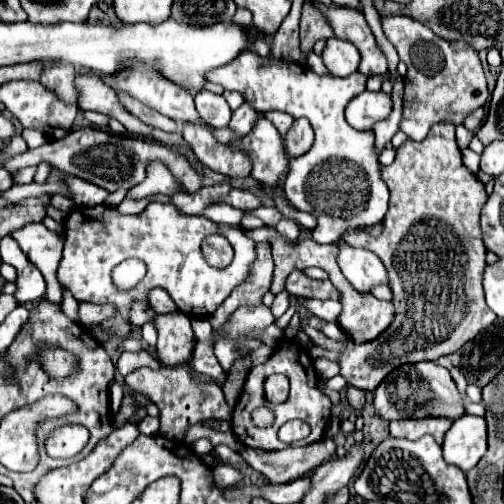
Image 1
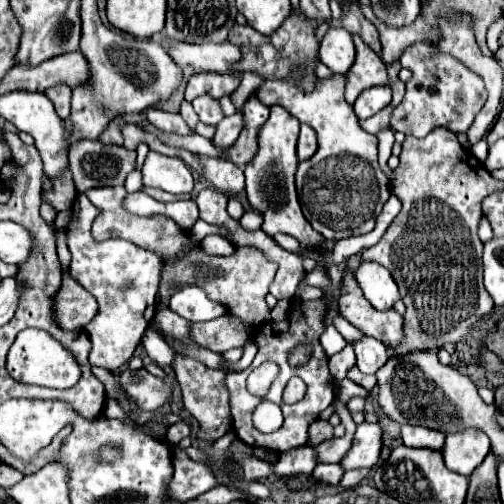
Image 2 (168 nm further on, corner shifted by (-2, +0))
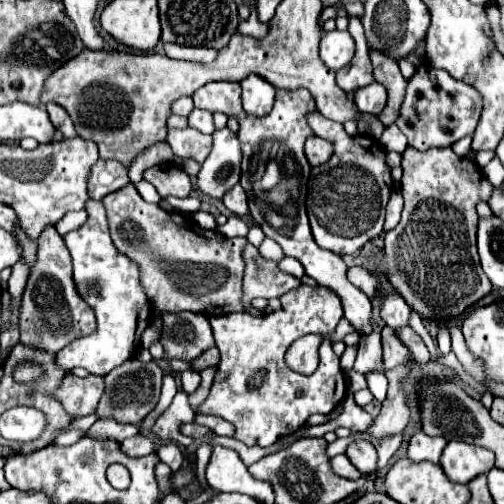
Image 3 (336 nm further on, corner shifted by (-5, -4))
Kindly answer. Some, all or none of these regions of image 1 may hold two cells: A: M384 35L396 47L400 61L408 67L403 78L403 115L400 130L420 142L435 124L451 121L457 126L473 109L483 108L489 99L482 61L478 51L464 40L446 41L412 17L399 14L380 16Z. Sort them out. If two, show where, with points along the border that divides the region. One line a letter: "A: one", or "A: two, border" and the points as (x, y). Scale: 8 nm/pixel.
A: one

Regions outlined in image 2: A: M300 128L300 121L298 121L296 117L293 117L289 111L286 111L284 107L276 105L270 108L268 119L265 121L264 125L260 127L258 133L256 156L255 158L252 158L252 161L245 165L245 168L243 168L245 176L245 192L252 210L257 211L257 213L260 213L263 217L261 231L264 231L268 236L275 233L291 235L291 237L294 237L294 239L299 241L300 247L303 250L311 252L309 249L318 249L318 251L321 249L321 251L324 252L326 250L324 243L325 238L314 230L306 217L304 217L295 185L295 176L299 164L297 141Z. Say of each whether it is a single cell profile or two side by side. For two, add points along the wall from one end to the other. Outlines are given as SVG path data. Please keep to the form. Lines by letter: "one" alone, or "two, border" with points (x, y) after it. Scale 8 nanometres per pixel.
A: one

